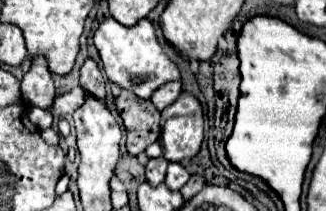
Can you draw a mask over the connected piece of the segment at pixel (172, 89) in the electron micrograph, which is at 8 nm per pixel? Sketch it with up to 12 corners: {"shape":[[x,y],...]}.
{"shape":[[167,83],[153,95],[159,111],[179,97],[181,83]]}

